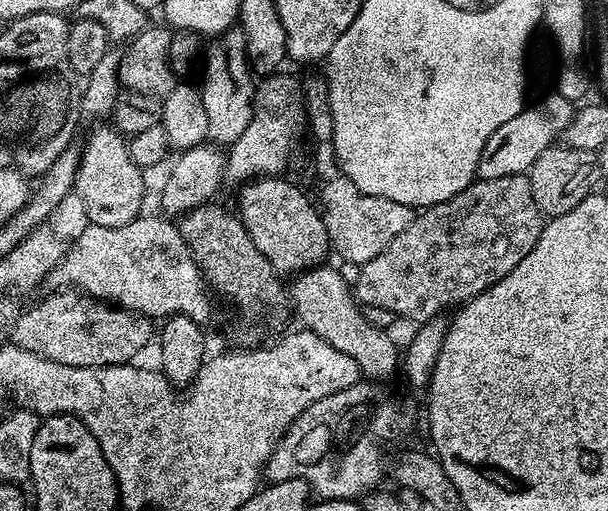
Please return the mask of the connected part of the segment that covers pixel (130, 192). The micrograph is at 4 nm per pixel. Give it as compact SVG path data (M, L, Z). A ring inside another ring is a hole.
M98 124L90 134L86 146L81 147L82 159L78 165L78 175L74 181L76 198L82 201L82 210L86 213L85 221L91 226L104 228L120 228L120 224L128 224L136 220L142 213L142 201L146 198L146 178L144 170L134 162L130 155L127 139L110 124Z

